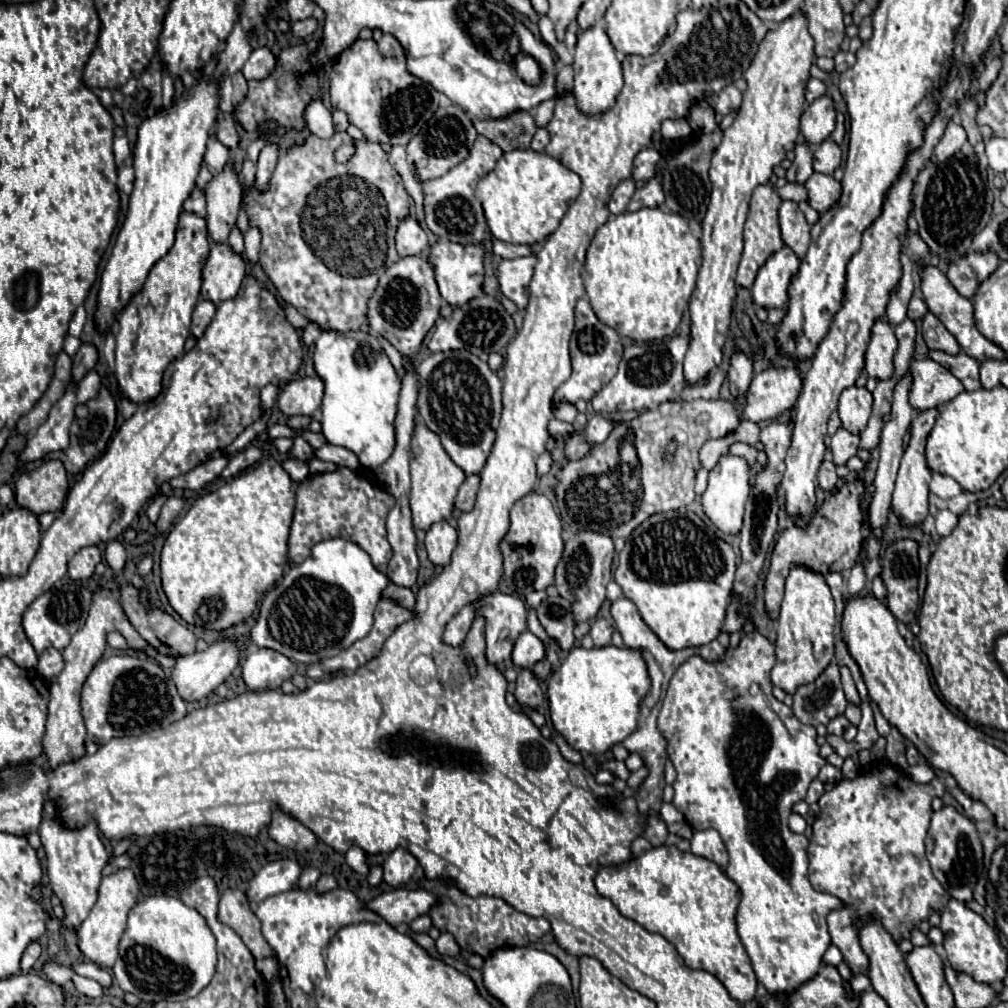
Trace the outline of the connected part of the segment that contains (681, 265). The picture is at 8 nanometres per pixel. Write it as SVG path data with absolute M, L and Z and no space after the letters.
M641 208L637 212L623 212L619 216L613 216L597 230L591 246L587 248L581 276L591 308L599 316L599 320L615 328L619 336L645 342L671 336L677 330L681 316L687 308L687 300L691 298L691 292L695 288L699 266L701 244L689 232L687 220L663 208Z

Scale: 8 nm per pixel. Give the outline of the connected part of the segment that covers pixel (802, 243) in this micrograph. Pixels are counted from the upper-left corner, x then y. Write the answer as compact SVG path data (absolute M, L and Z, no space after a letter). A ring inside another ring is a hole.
M783 200L781 208L779 208L779 224L781 224L781 236L783 242L799 256L803 258L809 246L809 230L811 226L807 224L803 212L799 210L797 202L791 200Z

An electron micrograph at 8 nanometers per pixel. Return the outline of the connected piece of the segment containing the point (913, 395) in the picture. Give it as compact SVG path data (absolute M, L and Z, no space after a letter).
M929 358L913 360L909 366L909 376L909 404L915 410L939 408L963 392L961 382L947 368Z

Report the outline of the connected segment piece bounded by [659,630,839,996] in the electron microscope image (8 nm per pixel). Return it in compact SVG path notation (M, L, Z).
M751 632L751 636L747 636L747 640L741 640L739 646L735 650L727 650L723 662L705 662L701 656L691 656L687 662L683 662L677 672L673 674L667 694L663 698L661 704L661 712L659 712L659 730L663 732L663 736L667 736L669 742L669 758L675 766L677 778L673 782L675 788L675 796L673 796L673 806L677 810L683 812L685 820L695 828L695 830L705 830L705 828L713 828L721 834L725 848L729 852L729 864L725 868L727 876L741 888L741 904L737 908L737 930L739 930L739 938L751 958L753 970L757 974L759 984L763 984L767 988L767 992L771 996L781 996L781 994L793 994L801 984L809 982L811 978L817 976L819 968L821 968L821 958L825 954L825 950L829 948L829 934L827 934L827 926L825 926L825 918L827 914L833 911L833 908L839 908L839 900L833 898L831 894L819 894L817 890L813 890L811 882L809 882L809 858L807 858L807 838L803 834L793 834L787 826L787 818L791 814L791 806L797 800L805 798L805 792L809 788L809 784L817 778L819 768L825 764L825 760L819 756L819 746L815 742L817 732L813 726L801 724L793 714L791 708L785 708L783 712L783 722L779 718L779 714L773 708L773 702L767 698L767 694L761 688L761 680L769 678L771 668L775 666L775 648L773 644L761 636L759 632Z

